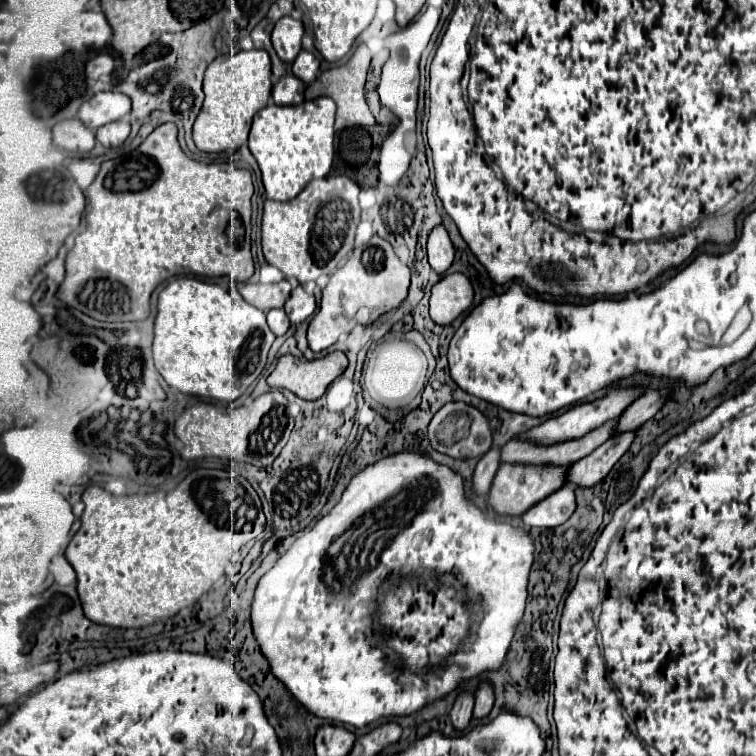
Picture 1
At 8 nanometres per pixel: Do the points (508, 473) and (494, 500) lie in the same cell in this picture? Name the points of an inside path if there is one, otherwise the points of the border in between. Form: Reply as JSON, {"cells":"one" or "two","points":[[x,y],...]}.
{"cells":"one","points":[[498,486]]}

